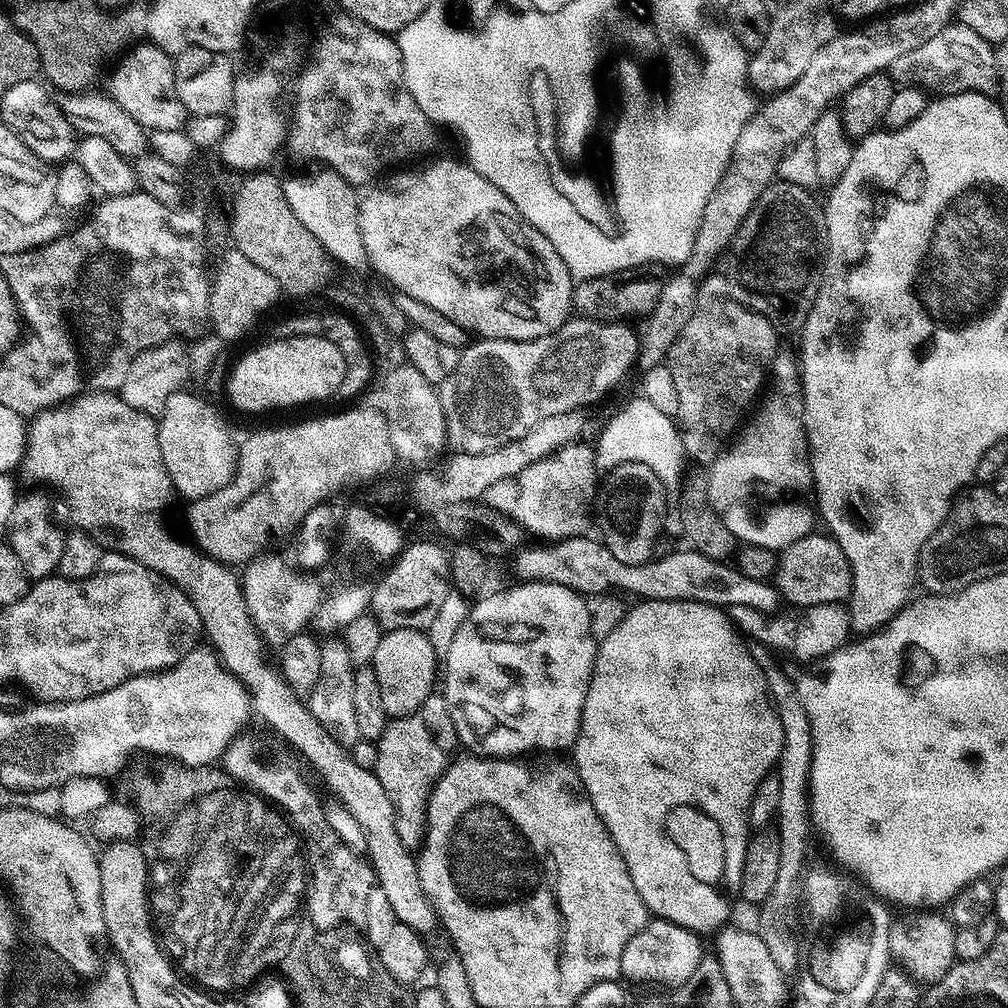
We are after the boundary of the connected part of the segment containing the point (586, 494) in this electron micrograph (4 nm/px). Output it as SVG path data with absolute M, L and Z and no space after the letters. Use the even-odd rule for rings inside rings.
M579 442L564 445L551 456L532 463L516 481L517 501L514 515L522 522L533 522L536 526L549 525L556 536L565 535L576 512L586 512L593 499L598 484L595 449Z

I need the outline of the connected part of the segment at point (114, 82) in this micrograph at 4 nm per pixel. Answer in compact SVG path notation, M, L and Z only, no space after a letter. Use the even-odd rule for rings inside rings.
M140 42L119 57L116 69L108 80L107 91L114 102L149 133L183 129L189 115L176 93L174 60L169 53L151 42Z

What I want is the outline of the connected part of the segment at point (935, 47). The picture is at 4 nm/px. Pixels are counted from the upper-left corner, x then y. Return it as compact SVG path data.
M959 22L947 24L938 34L934 34L934 38L930 38L930 42L918 46L918 50L902 54L902 58L892 64L890 75L897 85L919 86L940 96L977 92L995 97L1000 91L995 47L986 38L978 38L970 26Z

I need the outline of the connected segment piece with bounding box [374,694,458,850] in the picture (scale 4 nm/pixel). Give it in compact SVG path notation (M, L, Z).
M433 694L422 702L418 710L409 716L389 719L386 730L376 745L375 774L382 782L382 790L394 806L394 830L409 850L419 849L423 843L424 830L428 825L428 798L436 779L447 770L453 759L452 751L458 748L456 727L448 713L443 695Z

